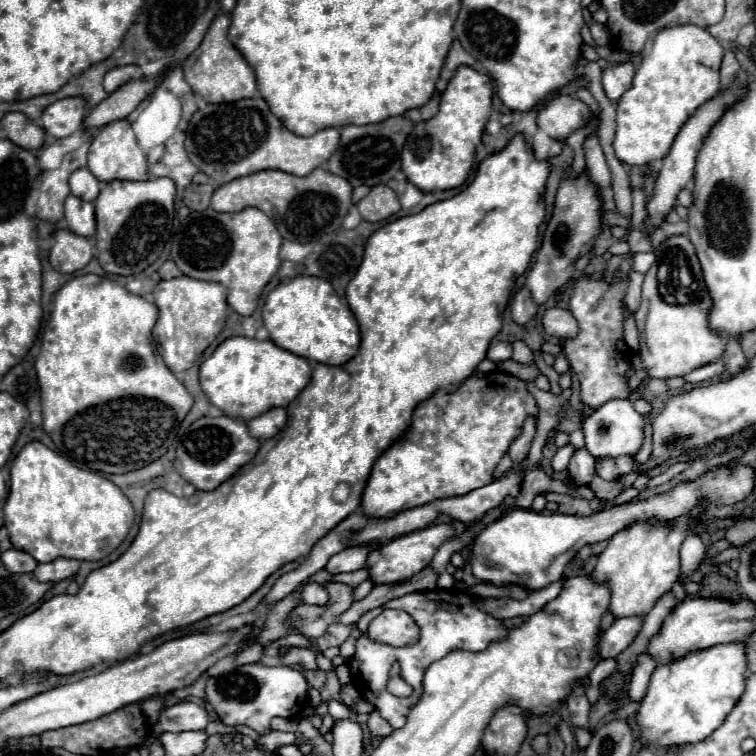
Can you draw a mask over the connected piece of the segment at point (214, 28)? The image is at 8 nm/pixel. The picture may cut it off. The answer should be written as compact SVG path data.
M218 14L212 20L208 32L204 34L204 40L200 42L200 46L182 64L184 78L190 84L190 88L196 94L200 94L206 102L212 102L212 104L242 100L242 98L248 98L256 92L256 78L254 78L252 68L226 38L228 26L230 26L230 16Z

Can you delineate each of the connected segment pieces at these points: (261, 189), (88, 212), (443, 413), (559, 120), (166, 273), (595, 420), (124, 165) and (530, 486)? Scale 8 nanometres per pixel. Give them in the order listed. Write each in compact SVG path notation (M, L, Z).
M316 168L308 176L292 176L288 172L256 172L252 176L242 176L220 188L212 196L212 208L216 212L240 212L244 208L262 210L278 228L282 238L294 242L316 242L320 236L340 230L342 220L352 206L352 186L340 176L332 176L328 170Z
M68 196L64 202L64 220L68 228L80 236L94 236L96 220L94 220L94 204L84 202L78 196Z
M488 372L484 376L472 374L464 384L458 386L458 390L438 390L432 398L416 408L412 426L404 440L396 442L392 448L388 448L388 452L384 452L384 456L380 456L380 460L376 460L362 494L362 514L378 520L392 518L414 506L424 506L448 496L462 496L470 490L490 484L500 458L506 454L512 440L520 436L528 414L538 414L534 398L522 380L504 372Z
M558 94L538 110L538 128L542 128L550 138L566 140L570 132L584 126L590 108L576 96Z
M166 260L166 262L160 266L158 274L160 274L160 278L162 278L162 280L170 280L170 278L182 276L182 272L176 268L176 264L172 264L172 260Z
M610 400L608 404L600 406L590 418L584 420L584 438L586 438L586 448L592 452L596 458L616 458L622 454L636 454L642 446L644 440L644 418L632 408L630 400Z
M116 120L106 124L92 140L90 152L88 152L88 170L102 182L112 180L144 180L148 162L144 150L138 146L138 140L134 136L132 124L128 120Z
M540 464L532 466L530 470L526 470L524 474L524 482L522 482L522 490L520 494L514 498L514 506L518 508L530 508L532 500L536 494L540 492L558 492L558 494L570 494L570 496L578 496L584 500L592 500L596 494L592 494L592 490L588 486L562 486L558 482L554 482L550 476L546 476L546 472L542 470Z

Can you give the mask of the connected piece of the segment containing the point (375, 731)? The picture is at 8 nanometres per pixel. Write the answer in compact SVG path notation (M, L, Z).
M374 710L374 712L370 714L370 720L368 720L368 730L370 730L372 738L384 738L384 736L390 736L394 728Z

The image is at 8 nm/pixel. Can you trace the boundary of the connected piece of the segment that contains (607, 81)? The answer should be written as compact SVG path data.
M632 62L608 66L602 74L602 86L604 86L606 96L612 102L618 102L618 98L630 88L632 76L634 76L634 64Z

